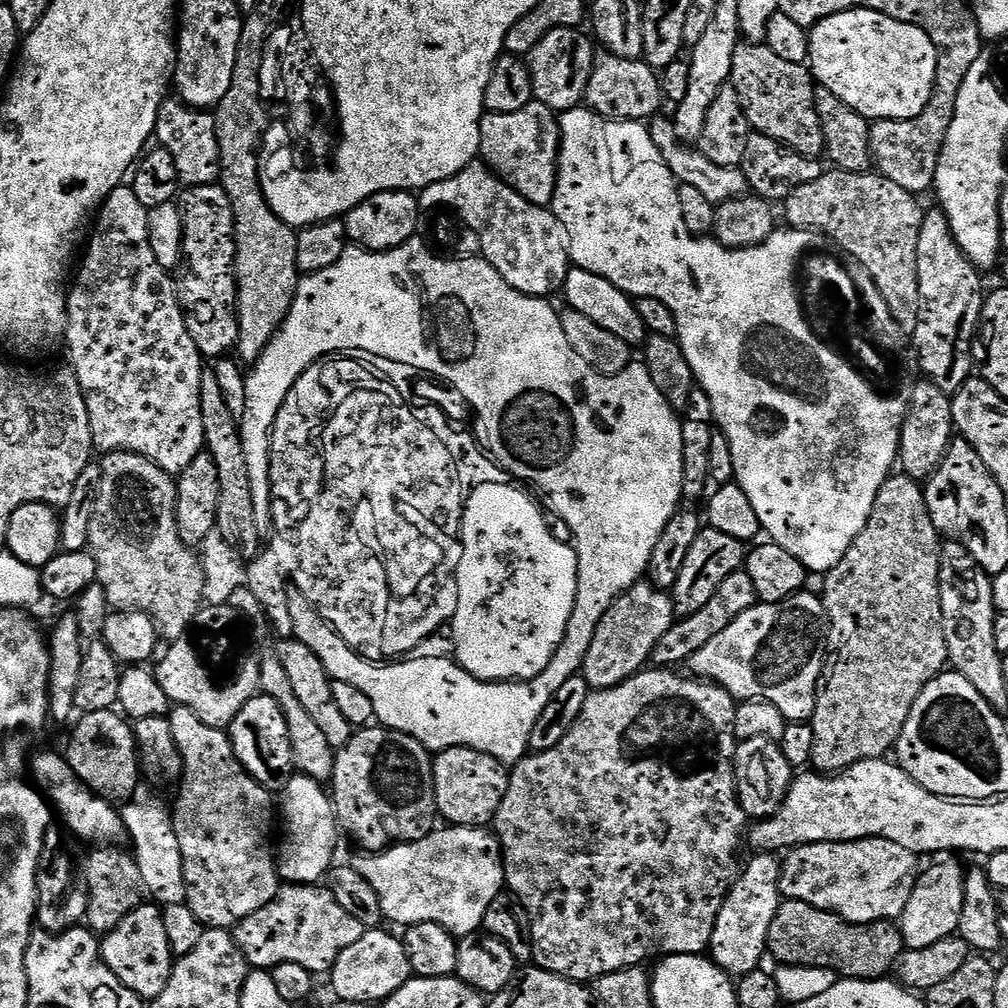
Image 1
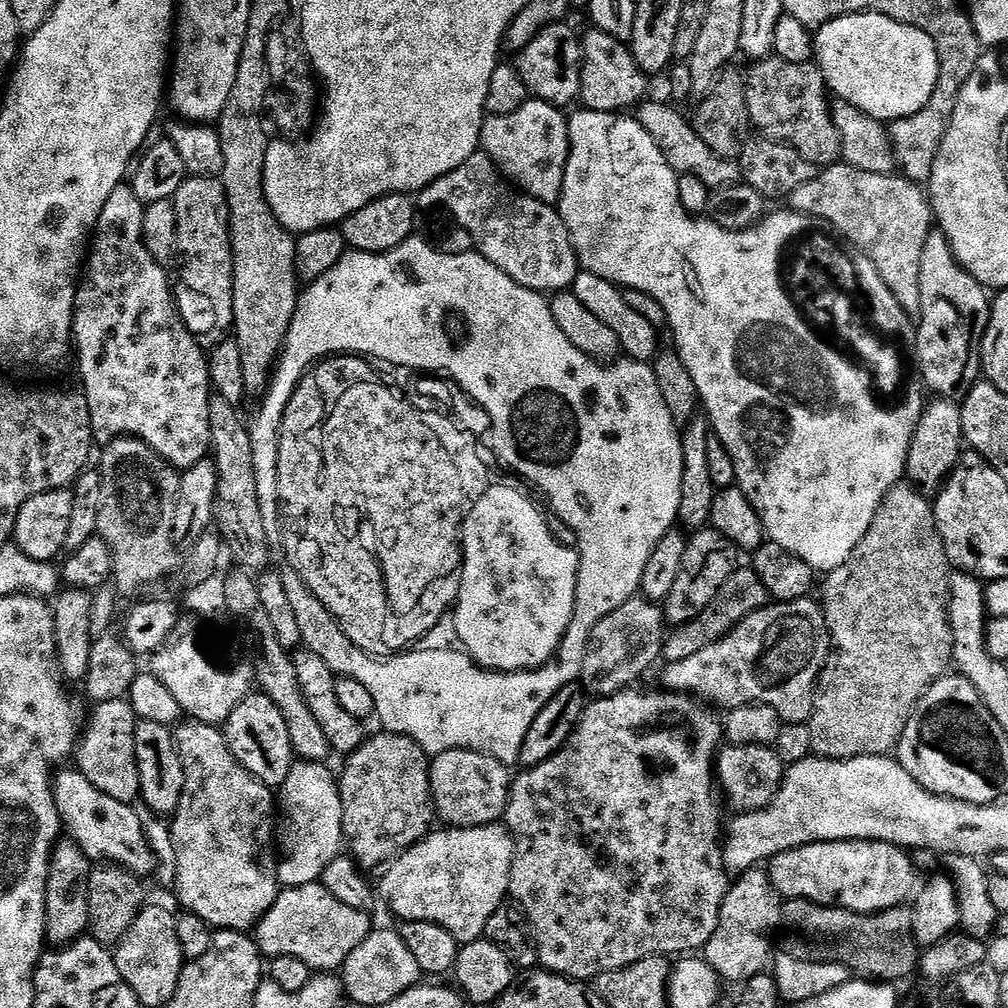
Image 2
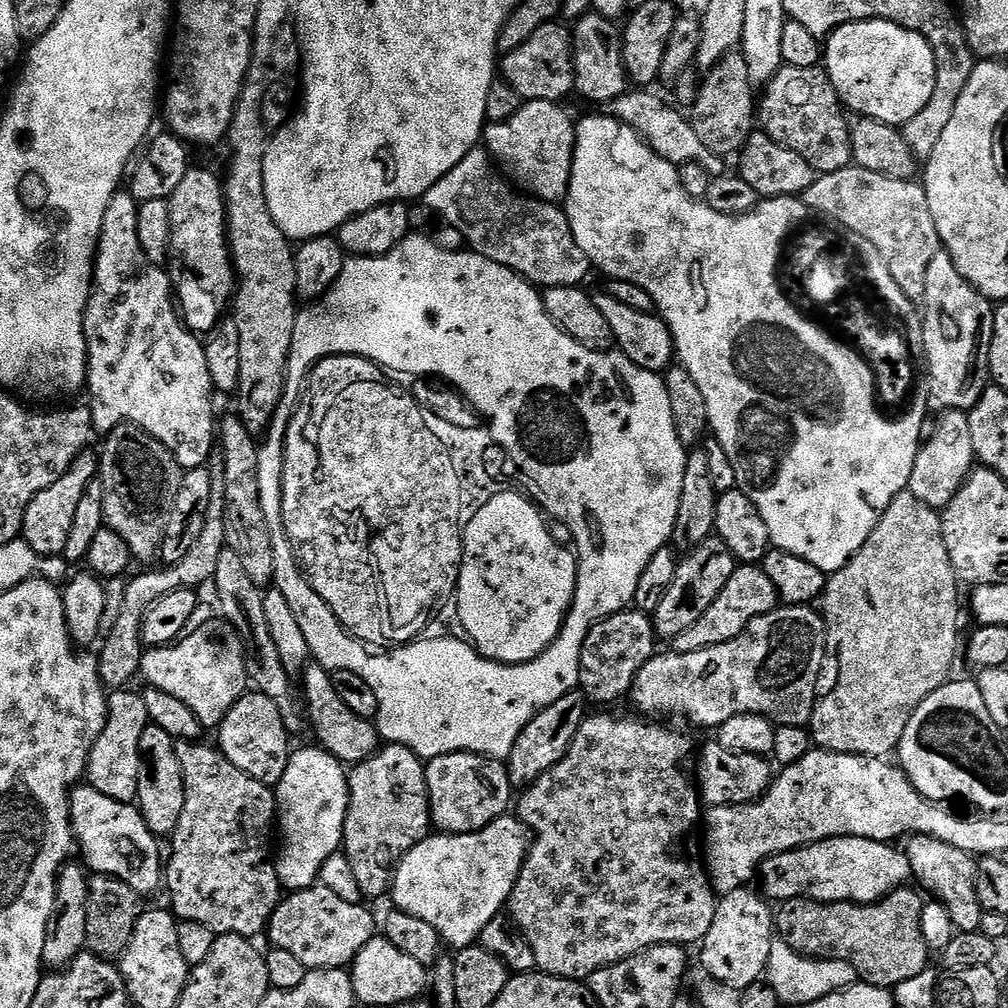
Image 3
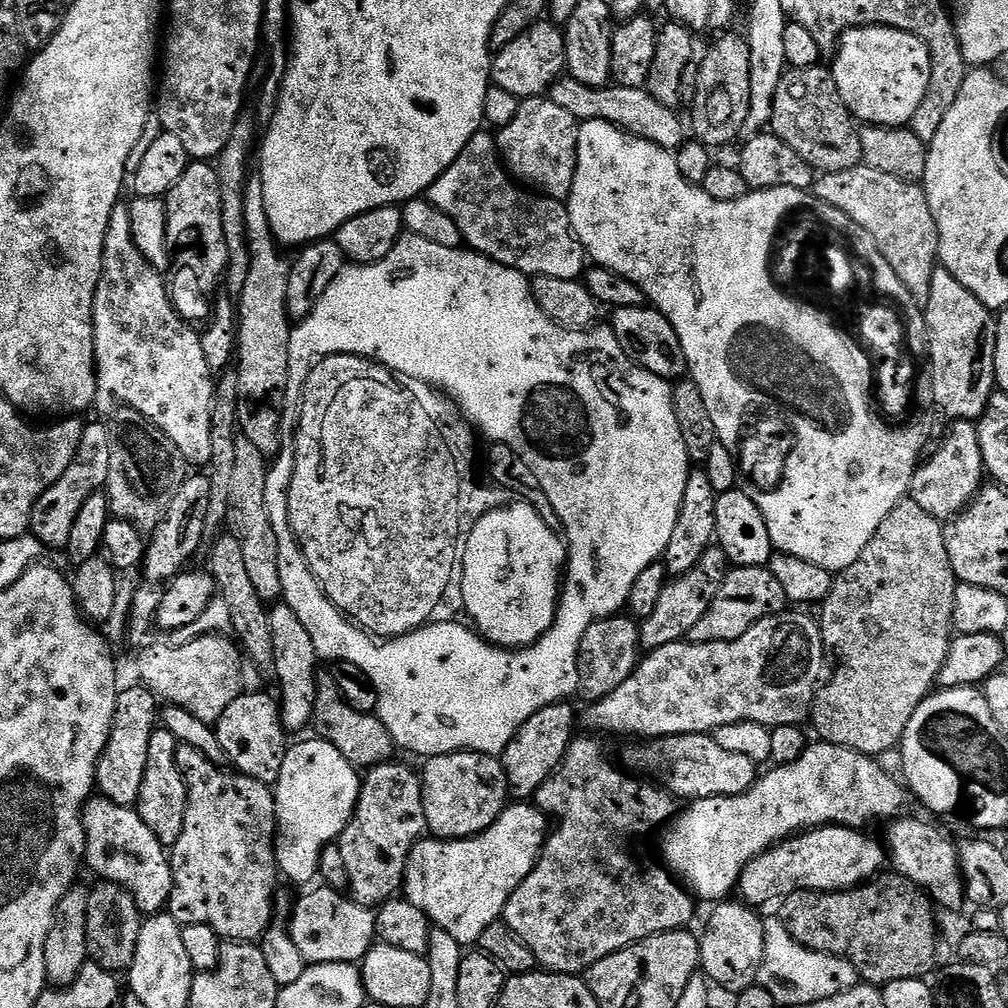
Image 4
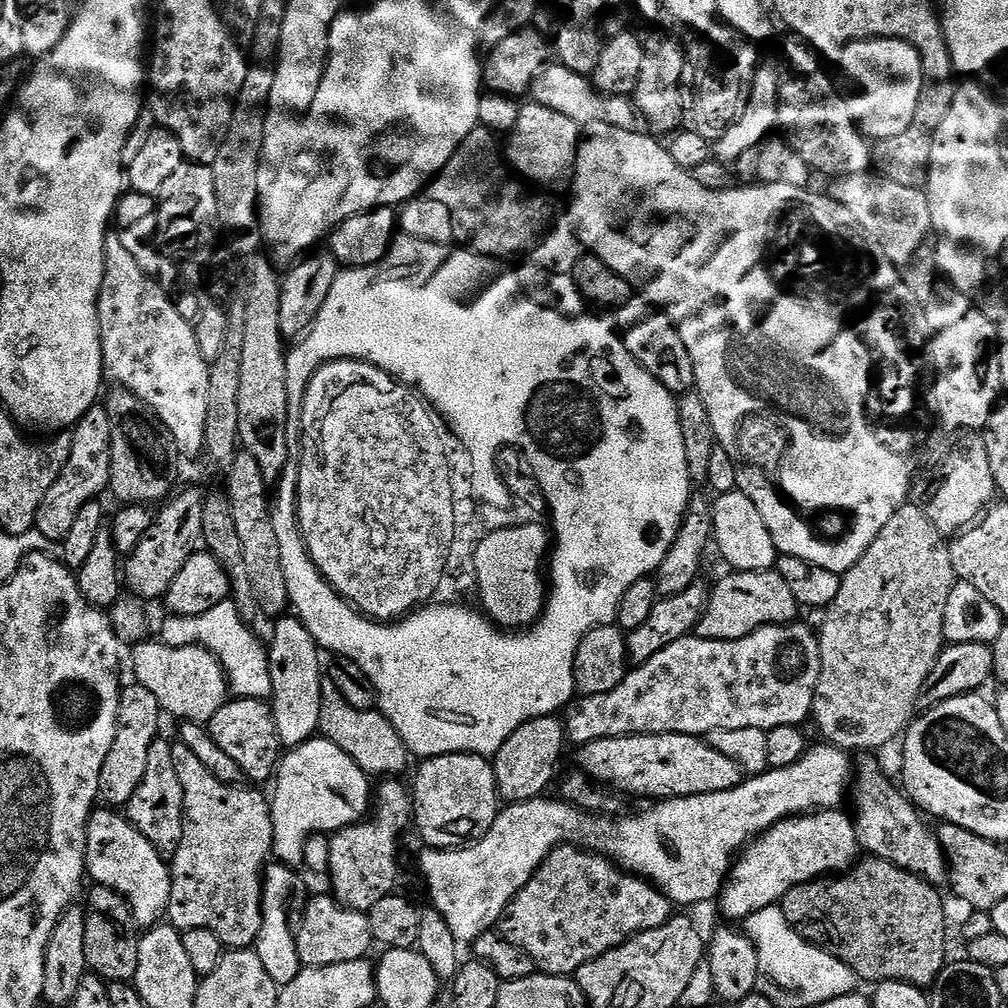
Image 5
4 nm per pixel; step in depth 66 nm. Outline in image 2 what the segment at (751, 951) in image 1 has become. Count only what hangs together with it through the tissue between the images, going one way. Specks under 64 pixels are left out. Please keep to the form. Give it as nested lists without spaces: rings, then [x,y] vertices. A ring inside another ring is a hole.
[[[759,867],[751,868],[737,880],[740,881],[737,884],[735,881],[729,887],[722,902],[718,930],[714,930],[714,938],[710,938],[702,950],[703,959],[708,961],[721,981],[728,983],[729,980],[733,986],[745,984],[769,967],[768,951],[772,948],[772,931],[781,927],[782,907],[782,898],[772,889],[767,871]]]

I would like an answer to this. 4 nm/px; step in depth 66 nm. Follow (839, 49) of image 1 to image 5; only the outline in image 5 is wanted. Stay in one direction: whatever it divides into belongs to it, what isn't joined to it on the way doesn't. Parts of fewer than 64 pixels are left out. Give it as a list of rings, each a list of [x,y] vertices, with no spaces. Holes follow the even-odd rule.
[[[859,40],[848,44],[840,54],[838,67],[844,76],[853,84],[852,93],[846,99],[850,106],[850,114],[869,141],[875,142],[894,138],[898,134],[910,130],[916,123],[918,98],[922,94],[922,62],[918,50],[901,40]]]

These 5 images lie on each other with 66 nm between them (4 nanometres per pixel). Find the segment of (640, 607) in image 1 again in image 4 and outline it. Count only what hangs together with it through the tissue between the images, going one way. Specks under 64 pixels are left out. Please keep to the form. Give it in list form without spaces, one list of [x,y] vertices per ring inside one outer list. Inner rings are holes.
[[[617,614],[608,616],[605,620],[596,620],[590,626],[590,630],[586,630],[586,634],[582,634],[582,642],[578,646],[578,658],[576,659],[578,686],[576,691],[579,699],[591,702],[606,698],[606,694],[614,694],[614,690],[618,690],[618,686],[622,686],[622,682],[626,682],[626,678],[630,678],[630,674],[636,669],[641,659],[640,625],[637,621],[627,614]]]

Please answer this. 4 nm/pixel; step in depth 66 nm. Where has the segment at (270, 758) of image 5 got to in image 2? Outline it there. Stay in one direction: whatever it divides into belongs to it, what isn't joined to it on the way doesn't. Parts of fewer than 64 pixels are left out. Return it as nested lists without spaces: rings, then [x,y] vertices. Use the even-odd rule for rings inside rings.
[[[249,694],[244,701],[230,714],[230,718],[222,726],[222,731],[234,758],[254,778],[258,778],[268,788],[279,790],[286,782],[294,765],[294,753],[290,746],[290,733],[286,730],[286,722],[282,713],[270,698],[263,694]]]

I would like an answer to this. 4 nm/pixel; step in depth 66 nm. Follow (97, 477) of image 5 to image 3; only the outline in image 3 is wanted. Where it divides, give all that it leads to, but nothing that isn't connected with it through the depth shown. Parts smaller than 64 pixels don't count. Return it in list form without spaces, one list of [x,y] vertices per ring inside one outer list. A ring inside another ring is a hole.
[[[92,450],[82,451],[78,458],[74,458],[70,470],[62,474],[58,482],[54,482],[54,486],[46,486],[46,490],[42,490],[42,494],[38,494],[34,502],[26,506],[22,538],[39,556],[51,558],[64,555],[66,542],[70,539],[70,526],[74,526],[74,510],[82,499],[82,494],[86,494],[86,486],[90,486],[90,482],[97,479],[99,470],[97,453]]]

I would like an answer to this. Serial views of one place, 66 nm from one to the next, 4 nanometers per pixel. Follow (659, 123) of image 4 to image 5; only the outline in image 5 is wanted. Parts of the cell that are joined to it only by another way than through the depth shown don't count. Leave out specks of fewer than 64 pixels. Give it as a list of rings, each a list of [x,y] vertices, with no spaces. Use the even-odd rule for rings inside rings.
[[[549,62],[542,70],[542,74],[534,78],[530,100],[538,106],[546,106],[546,110],[554,110],[558,114],[566,114],[566,118],[574,118],[574,122],[578,122],[581,126],[596,124],[592,126],[634,132],[642,124],[636,105],[629,97],[602,94],[589,77],[574,74],[574,70],[566,70],[566,66],[562,66],[559,62]]]

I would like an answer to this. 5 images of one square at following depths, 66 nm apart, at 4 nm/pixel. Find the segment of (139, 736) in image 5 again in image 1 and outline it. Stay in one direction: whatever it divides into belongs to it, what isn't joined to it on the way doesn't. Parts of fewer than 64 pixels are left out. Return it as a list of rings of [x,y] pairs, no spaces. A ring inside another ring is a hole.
[[[119,711],[86,712],[75,721],[76,729],[68,740],[66,759],[74,774],[94,794],[104,800],[125,802],[142,784],[140,757],[136,750],[133,725]]]

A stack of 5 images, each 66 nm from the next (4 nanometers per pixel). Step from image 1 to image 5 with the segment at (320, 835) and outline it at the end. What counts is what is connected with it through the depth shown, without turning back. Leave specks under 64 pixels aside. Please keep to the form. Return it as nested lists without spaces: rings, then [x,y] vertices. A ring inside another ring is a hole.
[[[318,736],[285,753],[277,769],[274,782],[276,794],[271,797],[274,826],[273,857],[288,867],[301,867],[305,844],[315,834],[335,834],[343,828],[359,823],[370,806],[370,778],[348,754],[335,744]]]

